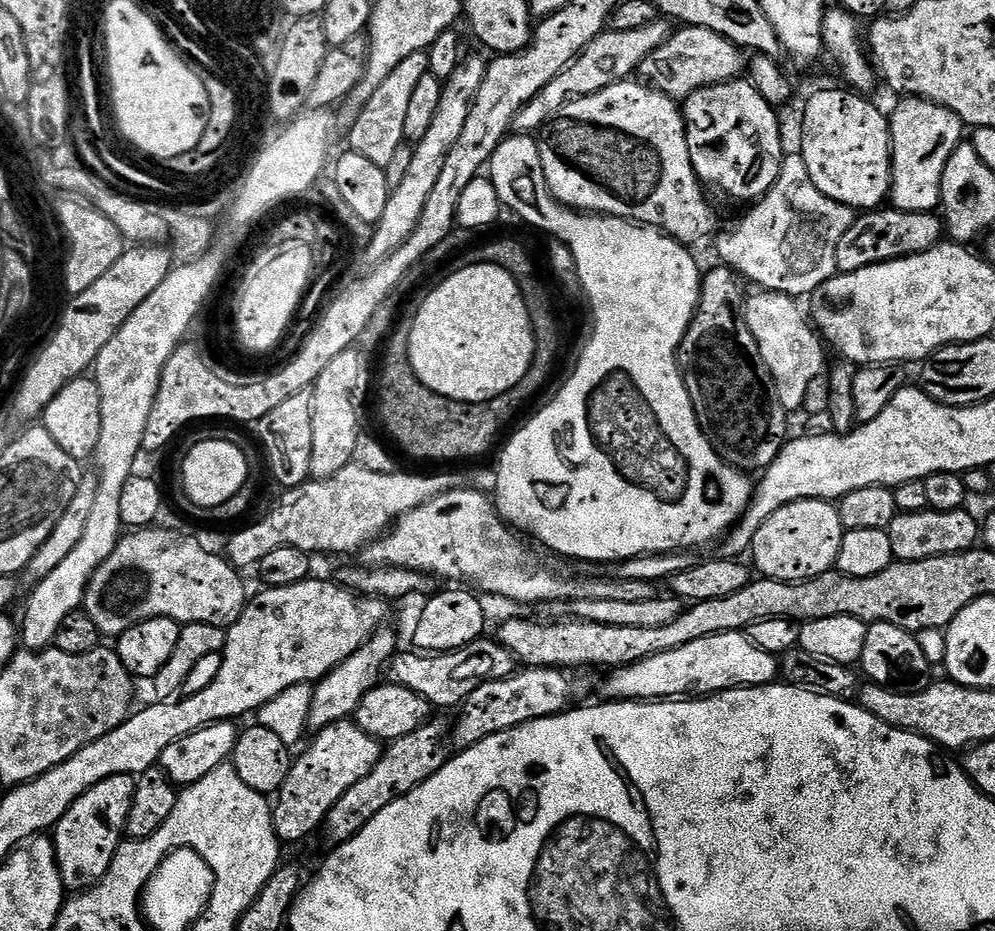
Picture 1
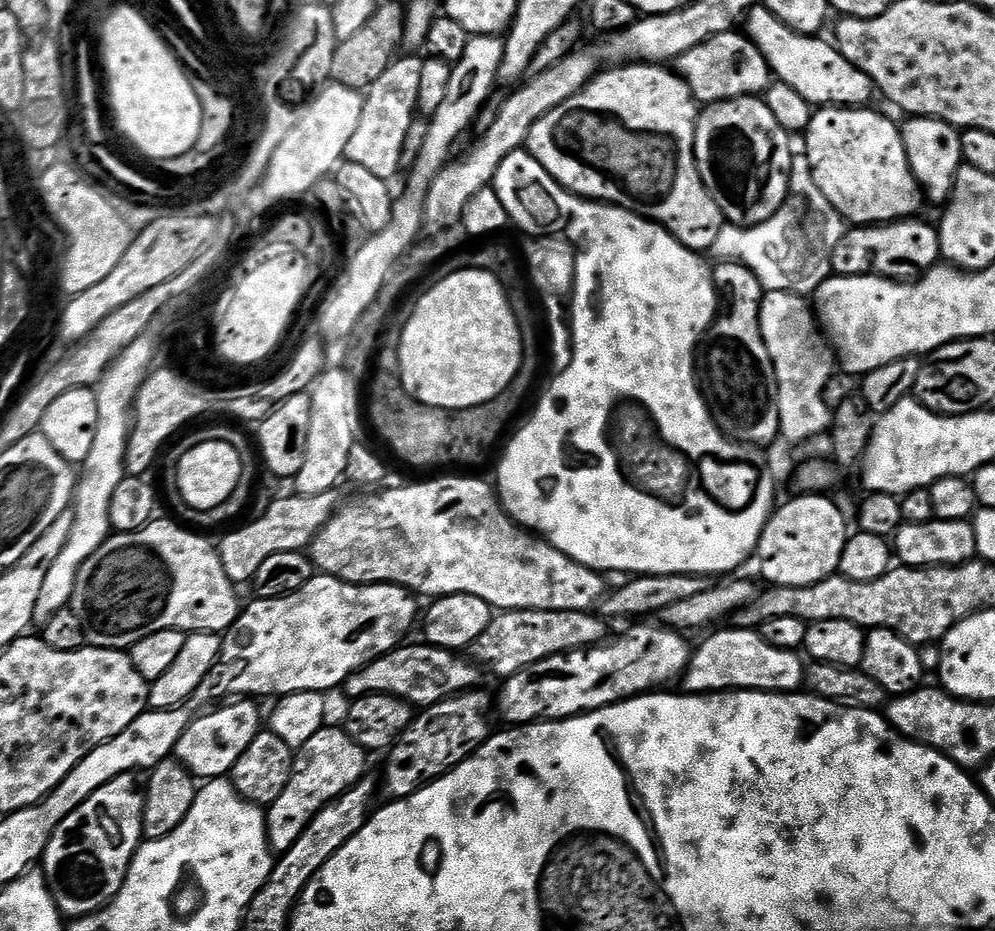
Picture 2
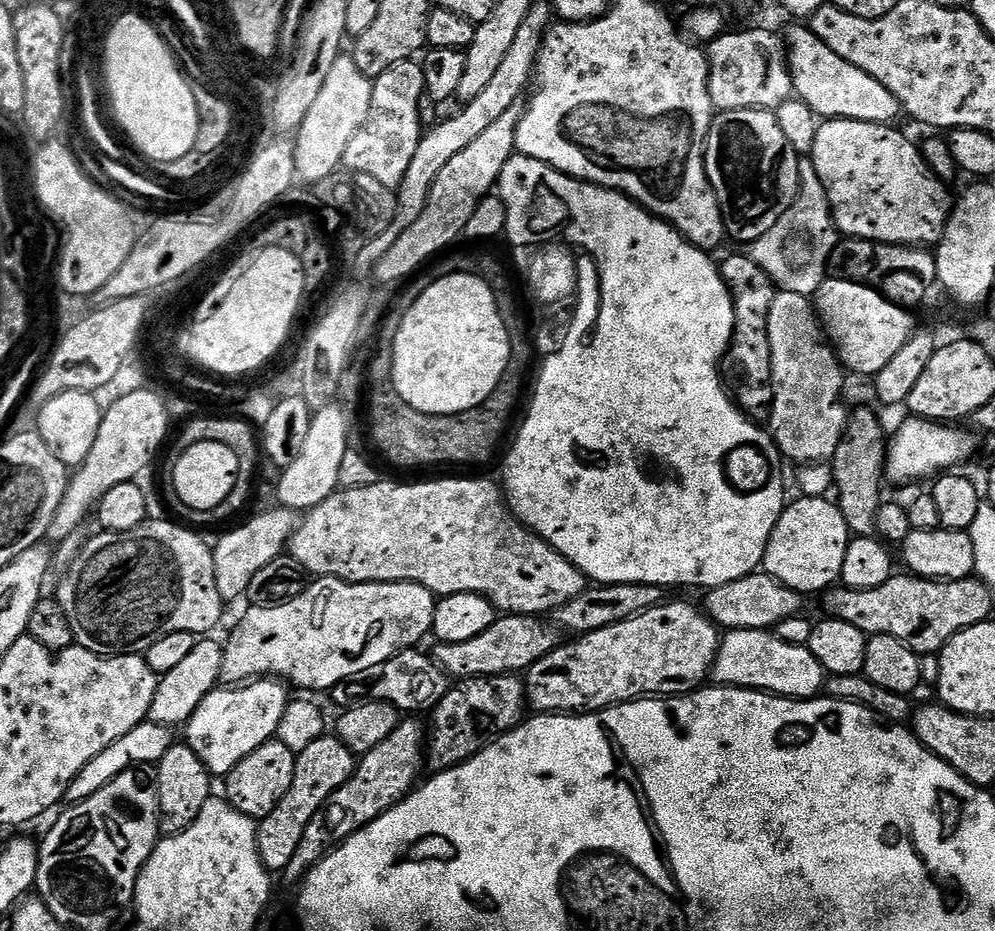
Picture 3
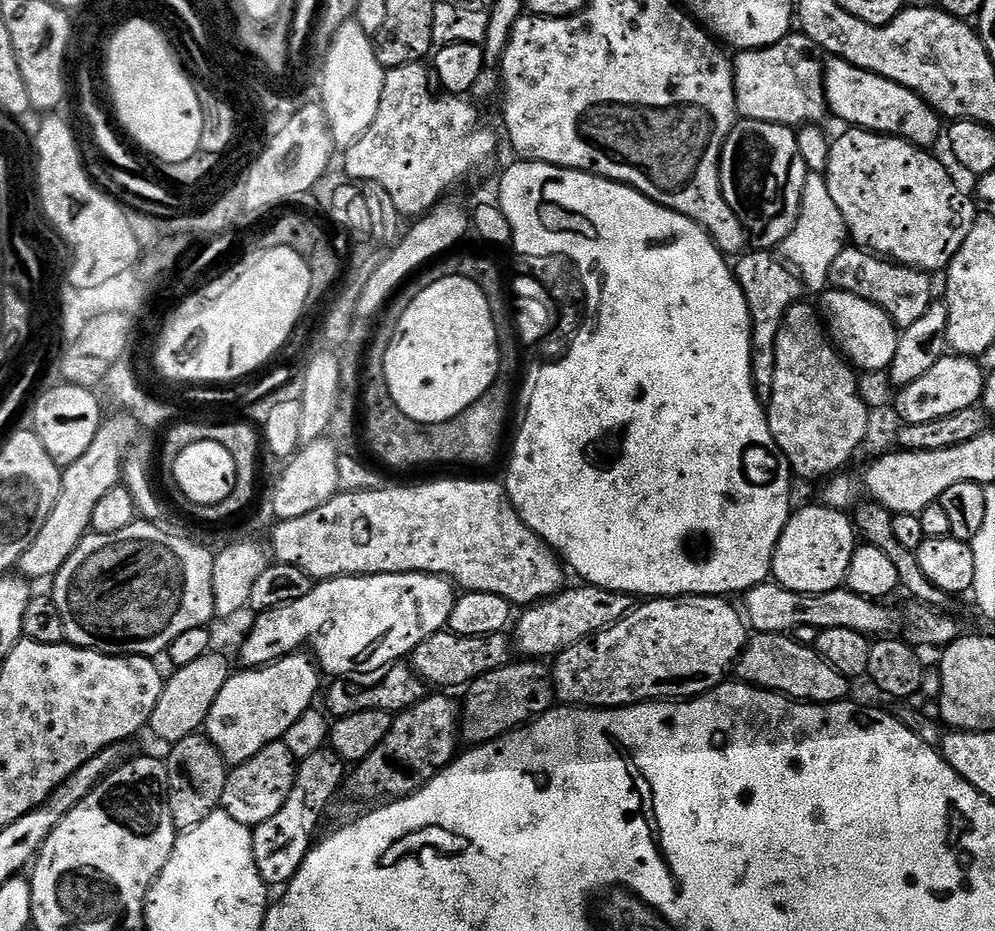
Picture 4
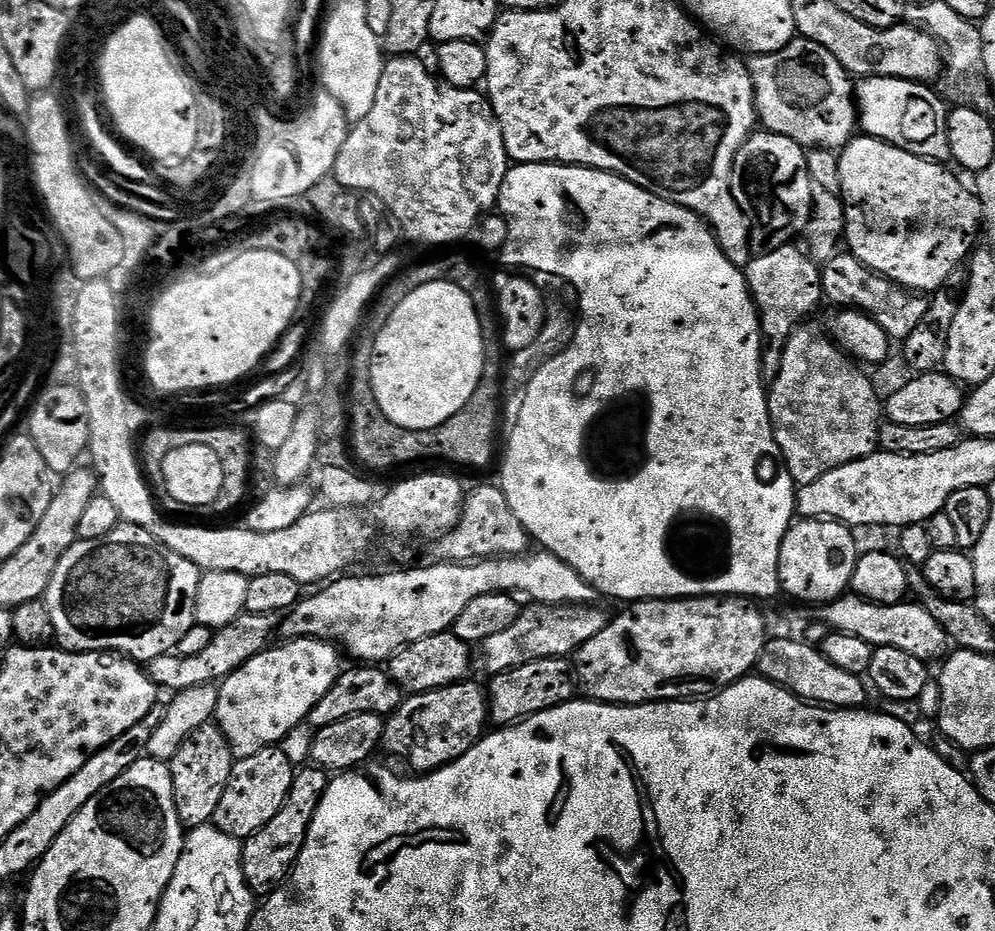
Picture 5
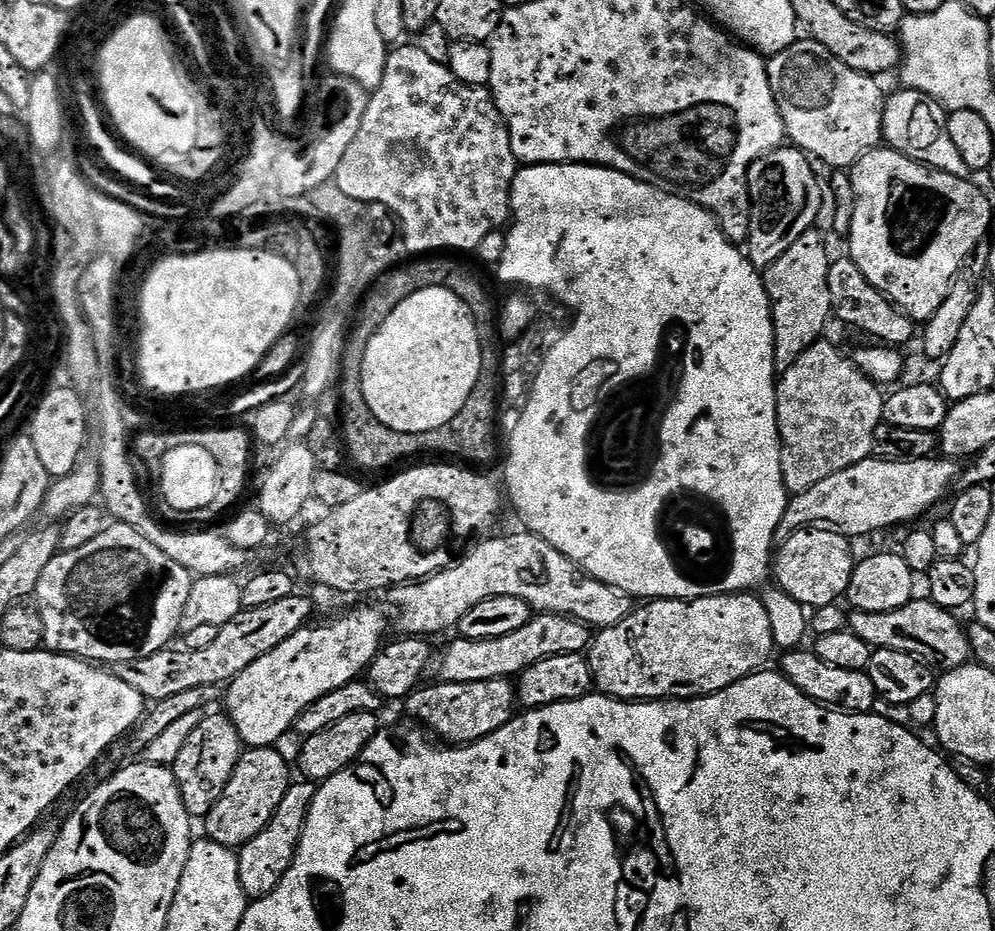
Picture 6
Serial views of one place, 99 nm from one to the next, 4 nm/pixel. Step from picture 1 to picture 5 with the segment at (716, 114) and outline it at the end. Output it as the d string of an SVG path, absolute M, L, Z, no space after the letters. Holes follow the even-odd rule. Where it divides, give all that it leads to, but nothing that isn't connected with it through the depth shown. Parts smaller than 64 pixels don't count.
M767 130L753 131L748 141L740 147L732 167L732 193L742 206L744 217L752 225L752 251L759 254L773 252L782 246L793 243L805 231L811 217L812 205L805 202L797 208L783 208L779 196L784 187L803 173L806 168L806 150L798 142L782 134Z

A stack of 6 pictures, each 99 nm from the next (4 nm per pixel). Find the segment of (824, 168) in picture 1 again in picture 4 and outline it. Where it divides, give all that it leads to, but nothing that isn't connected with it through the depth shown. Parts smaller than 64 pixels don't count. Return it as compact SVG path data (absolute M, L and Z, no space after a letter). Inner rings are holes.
M863 128L844 131L848 132L831 141L826 179L830 196L845 219L851 243L897 264L921 268L929 274L936 274L939 268L940 271L947 269L962 242L966 242L970 226L974 226L978 215L977 201L972 201L956 185L955 178L944 169L942 161L931 156L931 151L909 144L898 136L865 132Z

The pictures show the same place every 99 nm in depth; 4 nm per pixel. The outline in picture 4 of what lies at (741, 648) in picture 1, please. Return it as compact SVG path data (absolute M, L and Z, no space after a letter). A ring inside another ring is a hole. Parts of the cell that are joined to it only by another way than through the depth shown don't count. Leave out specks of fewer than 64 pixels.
M762 632L753 635L734 669L743 683L753 688L787 696L810 704L839 704L847 701L849 677L838 674L830 662L816 652L815 647L799 644L791 635L778 632Z

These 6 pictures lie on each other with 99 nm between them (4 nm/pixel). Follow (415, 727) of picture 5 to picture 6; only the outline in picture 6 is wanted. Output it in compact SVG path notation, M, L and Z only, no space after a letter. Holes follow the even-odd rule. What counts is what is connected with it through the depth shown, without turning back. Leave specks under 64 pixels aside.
M511 679L487 680L486 682L435 682L429 688L417 687L411 696L407 697L408 712L413 721L419 722L429 733L437 736L437 741L448 746L467 746L476 744L482 738L502 730L502 726L509 724L518 712L518 688Z

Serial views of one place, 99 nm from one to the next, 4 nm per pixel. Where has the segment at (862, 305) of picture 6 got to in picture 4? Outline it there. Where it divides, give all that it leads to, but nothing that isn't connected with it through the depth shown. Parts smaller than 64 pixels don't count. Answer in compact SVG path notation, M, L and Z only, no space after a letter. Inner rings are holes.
M847 246L838 258L830 265L828 283L837 292L849 292L858 298L866 298L866 302L874 302L892 319L897 329L903 330L914 326L922 314L934 303L932 296L933 277L921 268L911 268L905 264L877 256L867 248Z

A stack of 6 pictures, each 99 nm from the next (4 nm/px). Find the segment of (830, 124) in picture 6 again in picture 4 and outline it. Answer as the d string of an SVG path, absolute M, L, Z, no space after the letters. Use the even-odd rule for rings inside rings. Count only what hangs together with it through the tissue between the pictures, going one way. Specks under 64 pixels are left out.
M789 34L777 44L768 48L750 48L735 53L732 73L736 87L736 110L745 120L770 122L771 124L787 124L803 126L806 124L819 125L823 116L829 115L828 99L824 93L825 61L820 61L821 53L809 36Z

